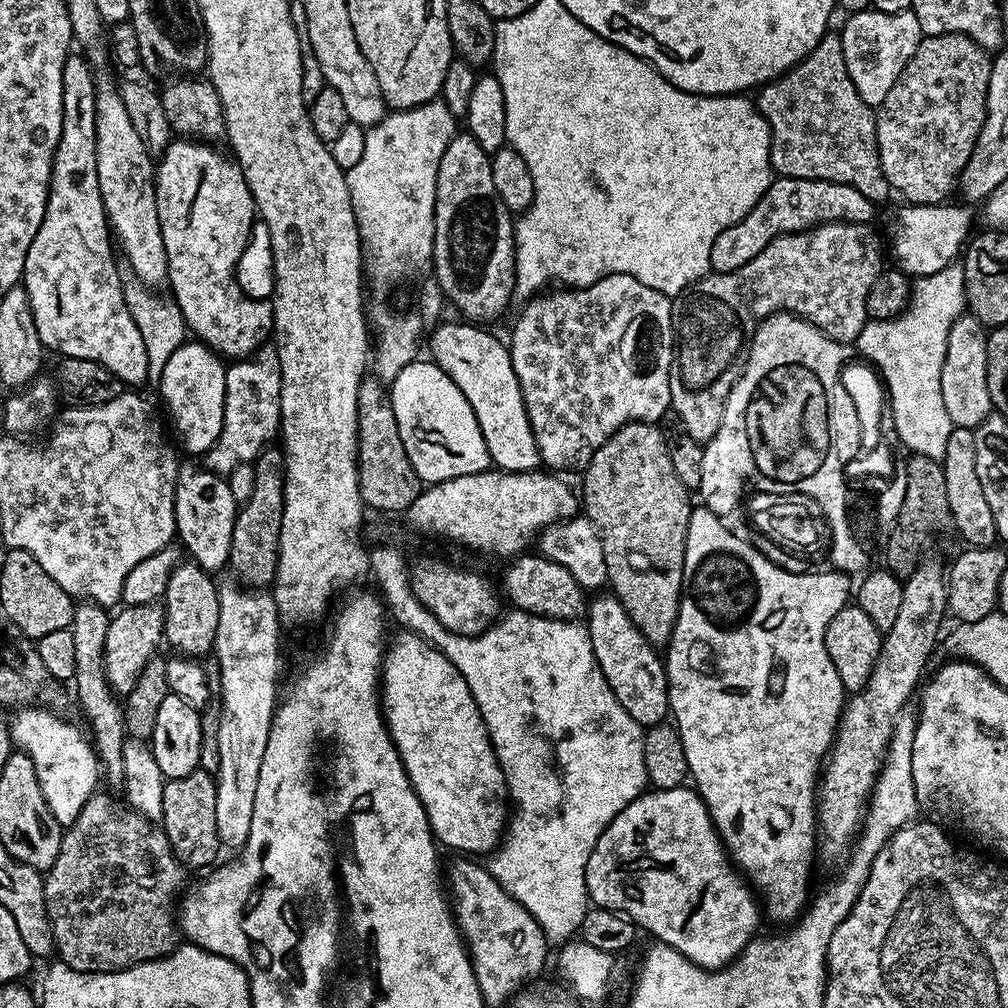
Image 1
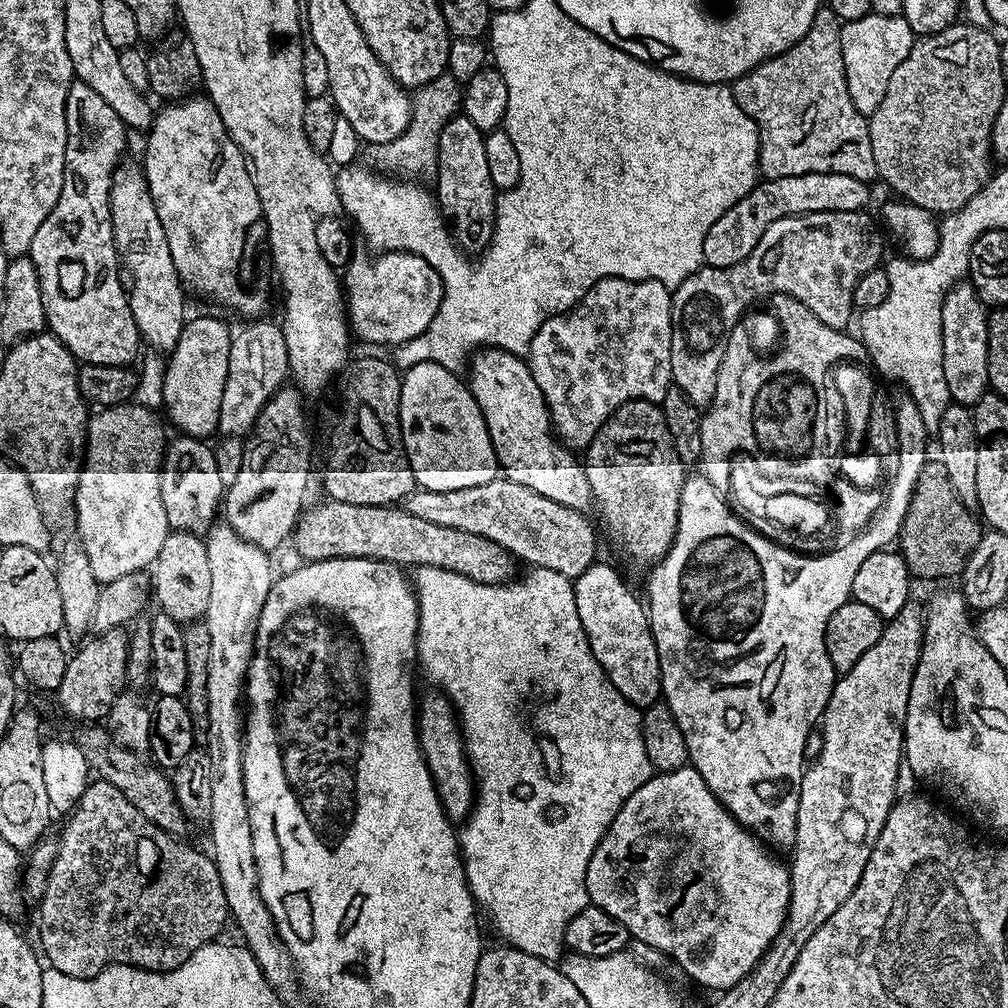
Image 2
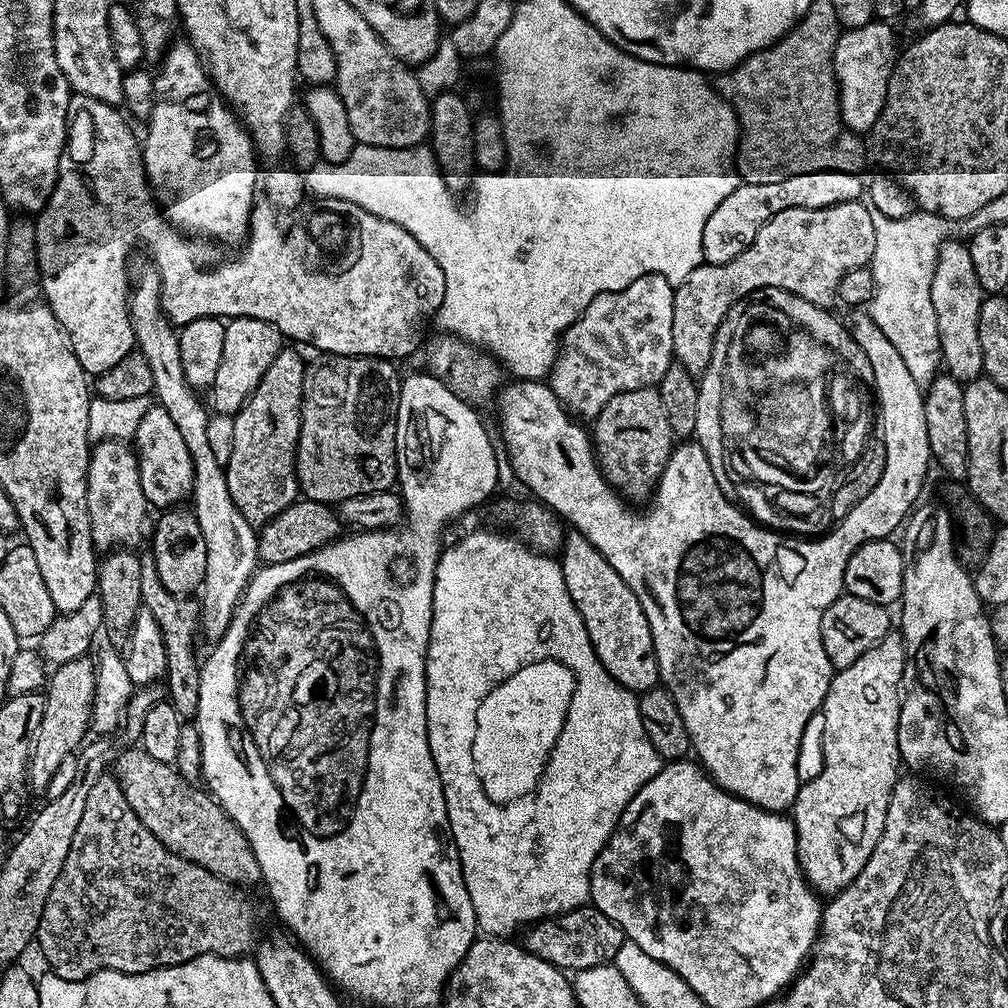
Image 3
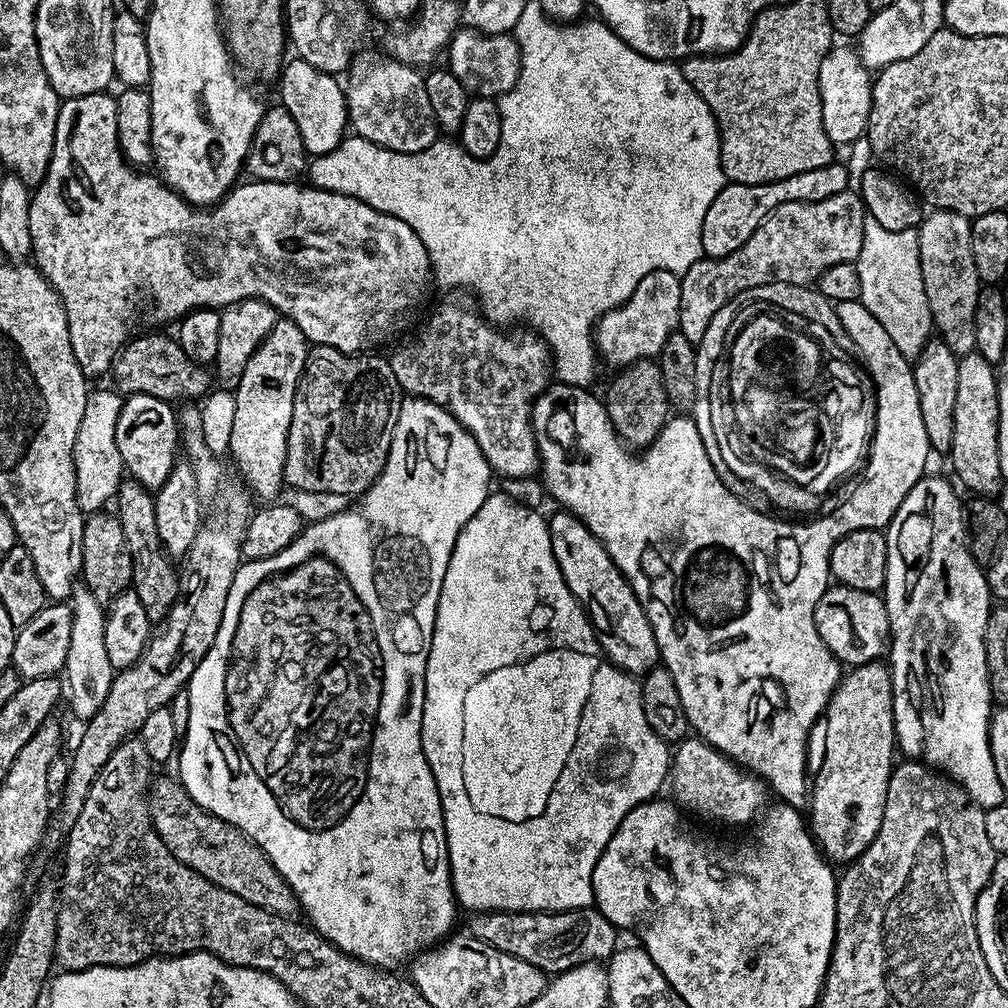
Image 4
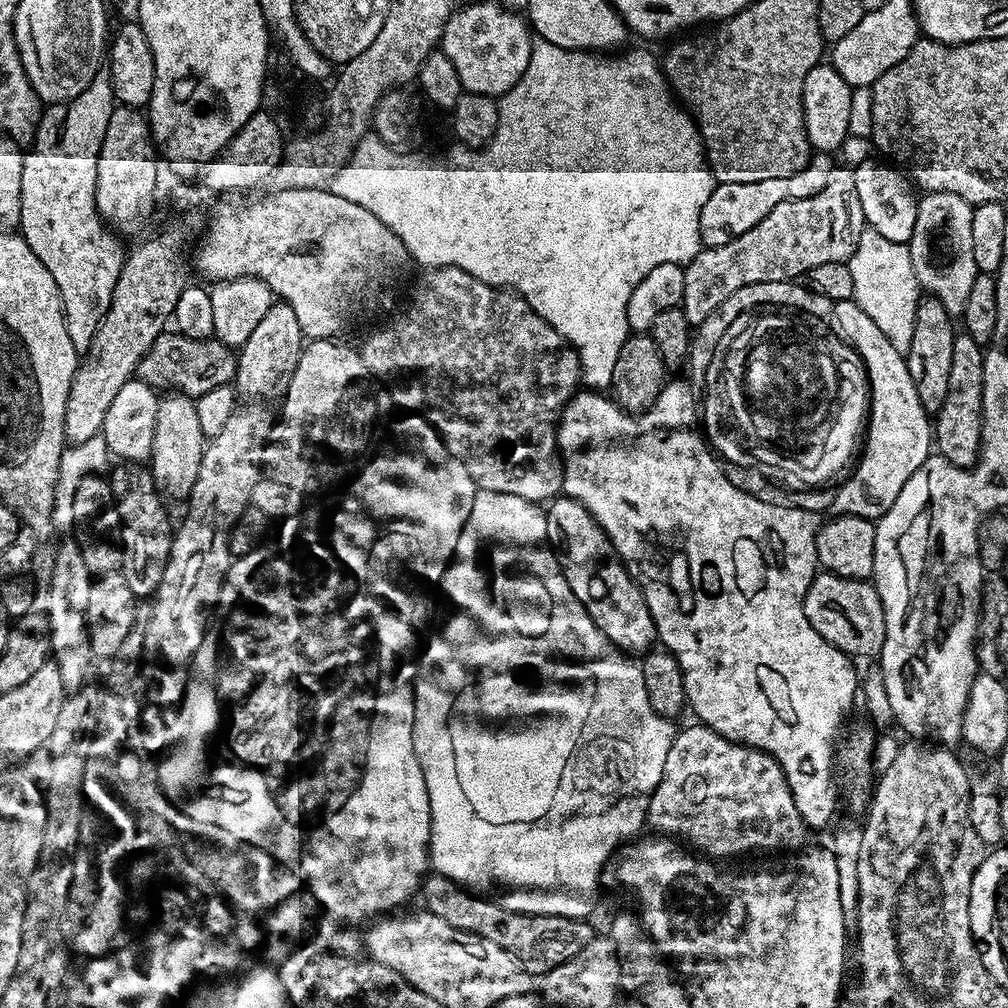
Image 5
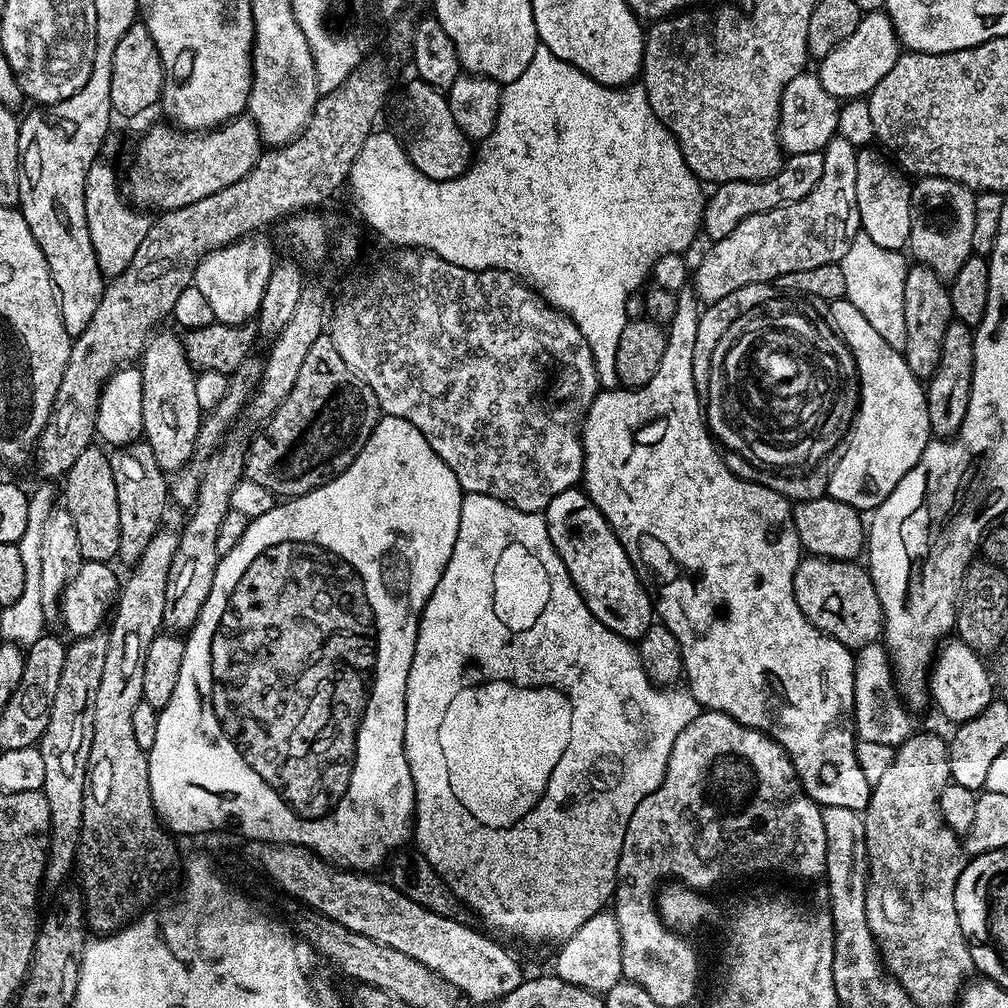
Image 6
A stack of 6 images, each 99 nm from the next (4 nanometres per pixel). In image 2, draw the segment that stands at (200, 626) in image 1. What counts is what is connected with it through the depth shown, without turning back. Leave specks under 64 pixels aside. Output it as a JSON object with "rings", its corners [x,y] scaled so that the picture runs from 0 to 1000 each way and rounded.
{"rings":[[[168,527],[157,554],[149,561],[151,591],[159,600],[158,606],[165,608],[180,621],[201,616],[208,601],[208,550],[201,531],[192,528]]]}

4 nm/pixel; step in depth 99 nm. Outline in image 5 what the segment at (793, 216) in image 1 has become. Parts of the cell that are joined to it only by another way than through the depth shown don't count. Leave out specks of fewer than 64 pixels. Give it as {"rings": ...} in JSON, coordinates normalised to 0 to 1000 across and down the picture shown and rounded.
{"rings":[[[821,153],[807,154],[806,158],[802,160],[802,164],[796,169],[792,169],[792,173],[784,173],[780,177],[760,177],[756,181],[736,181],[735,183],[711,183],[704,192],[704,196],[700,196],[700,204],[696,204],[695,243],[699,246],[720,244],[720,240],[724,240],[728,236],[740,232],[740,228],[752,224],[752,220],[756,220],[756,216],[760,216],[760,212],[764,212],[764,208],[768,208],[768,204],[781,198],[795,198],[812,192],[812,188],[815,188],[815,185],[819,185],[819,181],[823,181],[826,171],[831,166],[830,160],[827,161],[825,158],[826,156]]]}

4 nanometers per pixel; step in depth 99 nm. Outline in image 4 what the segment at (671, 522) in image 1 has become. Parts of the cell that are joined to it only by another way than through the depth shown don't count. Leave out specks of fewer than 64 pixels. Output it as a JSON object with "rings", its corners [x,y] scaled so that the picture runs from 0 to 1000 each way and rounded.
{"rings":[[[650,356],[634,357],[610,370],[603,390],[598,390],[599,406],[603,409],[609,427],[620,441],[638,446],[653,435],[659,421],[665,416],[663,392],[657,383],[657,367]]]}

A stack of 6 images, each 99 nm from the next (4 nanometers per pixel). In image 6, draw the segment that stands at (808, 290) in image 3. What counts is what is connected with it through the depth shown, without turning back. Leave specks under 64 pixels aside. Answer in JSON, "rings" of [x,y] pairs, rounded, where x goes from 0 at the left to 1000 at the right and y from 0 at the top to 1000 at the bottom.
{"rings":[[[830,133],[825,136],[821,144],[817,146],[817,168],[815,169],[815,177],[812,177],[812,185],[808,185],[808,188],[804,188],[804,192],[800,192],[800,196],[790,198],[786,202],[779,202],[772,206],[765,206],[756,212],[748,212],[744,216],[740,216],[736,220],[732,220],[732,224],[728,224],[728,228],[724,232],[720,232],[720,236],[709,239],[705,243],[706,247],[699,252],[694,258],[694,263],[689,263],[688,271],[686,273],[685,286],[690,289],[690,294],[695,298],[695,303],[701,304],[712,300],[712,296],[720,296],[720,292],[728,292],[728,288],[736,288],[736,284],[741,282],[760,282],[770,279],[776,272],[788,272],[796,268],[808,268],[808,264],[819,264],[820,262],[827,262],[833,259],[839,252],[839,248],[843,248],[845,237],[848,236],[849,231],[854,229],[853,225],[853,209],[851,208],[851,161],[849,160],[849,153],[851,147],[840,139],[836,133]]]}

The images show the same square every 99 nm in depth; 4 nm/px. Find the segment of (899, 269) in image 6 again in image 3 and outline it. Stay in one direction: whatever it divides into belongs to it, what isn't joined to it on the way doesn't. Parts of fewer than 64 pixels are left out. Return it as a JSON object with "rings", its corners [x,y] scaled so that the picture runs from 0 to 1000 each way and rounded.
{"rings":[[[912,208],[899,216],[879,216],[879,212],[865,210],[865,219],[867,252],[863,265],[869,290],[861,299],[859,309],[867,315],[871,327],[887,339],[887,347],[895,351],[895,359],[899,359],[909,378],[915,383],[924,382],[935,358],[927,300],[923,300],[923,280],[927,280],[927,264],[934,244],[945,237],[945,230],[940,228],[947,226],[947,219]]]}

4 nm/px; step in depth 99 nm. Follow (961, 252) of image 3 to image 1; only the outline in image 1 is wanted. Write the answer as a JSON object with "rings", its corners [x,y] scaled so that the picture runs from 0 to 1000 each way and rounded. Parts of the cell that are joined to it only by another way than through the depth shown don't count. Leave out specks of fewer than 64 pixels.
{"rings":[[[954,312],[940,328],[938,355],[935,359],[935,399],[949,425],[967,427],[986,409],[980,386],[980,330],[976,320],[963,312]]]}

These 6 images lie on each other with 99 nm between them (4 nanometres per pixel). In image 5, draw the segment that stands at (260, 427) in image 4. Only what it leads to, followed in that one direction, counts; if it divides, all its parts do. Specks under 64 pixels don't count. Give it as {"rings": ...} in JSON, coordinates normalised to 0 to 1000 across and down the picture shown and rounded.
{"rings":[[[272,300],[260,314],[260,319],[248,330],[248,335],[238,342],[234,355],[232,384],[239,394],[258,399],[262,393],[270,393],[285,382],[286,374],[294,366],[298,348],[302,346],[304,334],[292,308],[284,300]]]}

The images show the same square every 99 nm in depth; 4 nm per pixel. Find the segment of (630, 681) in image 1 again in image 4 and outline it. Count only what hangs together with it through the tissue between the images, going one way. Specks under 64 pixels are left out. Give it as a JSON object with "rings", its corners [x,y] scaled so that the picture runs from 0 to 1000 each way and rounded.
{"rings":[[[552,506],[549,512],[543,513],[543,517],[554,567],[562,573],[562,581],[565,581],[569,593],[582,607],[596,648],[611,663],[632,673],[639,672],[646,663],[656,658],[655,646],[639,602],[623,580],[623,574],[613,565],[594,534],[568,508]]]}

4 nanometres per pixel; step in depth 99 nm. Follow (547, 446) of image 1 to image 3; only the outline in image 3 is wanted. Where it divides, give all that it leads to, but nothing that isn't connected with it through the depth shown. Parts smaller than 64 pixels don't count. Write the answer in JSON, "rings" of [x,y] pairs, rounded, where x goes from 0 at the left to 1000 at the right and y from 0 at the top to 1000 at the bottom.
{"rings":[[[646,270],[637,276],[633,276],[629,280],[625,280],[625,284],[621,284],[612,290],[598,290],[593,296],[589,296],[589,300],[585,300],[585,304],[581,304],[581,308],[566,321],[556,339],[556,347],[551,359],[548,360],[548,368],[546,370],[546,380],[550,391],[556,396],[557,401],[563,406],[564,410],[570,411],[576,418],[590,418],[591,412],[597,407],[597,403],[601,403],[601,399],[605,399],[605,395],[609,395],[613,391],[617,391],[621,387],[633,387],[634,385],[651,385],[655,380],[657,371],[661,371],[661,367],[669,359],[667,352],[667,340],[669,339],[669,283],[665,281],[661,275],[655,273],[654,270]]]}

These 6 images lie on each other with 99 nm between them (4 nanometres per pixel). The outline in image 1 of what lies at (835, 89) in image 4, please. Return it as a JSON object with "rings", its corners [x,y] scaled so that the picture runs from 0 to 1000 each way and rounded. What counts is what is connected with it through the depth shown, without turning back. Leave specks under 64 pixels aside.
{"rings":[[[858,10],[844,13],[840,19],[833,32],[839,69],[855,101],[871,105],[883,93],[883,85],[891,81],[891,73],[903,62],[907,50],[911,50],[915,39],[911,18],[903,10],[891,14]]]}

